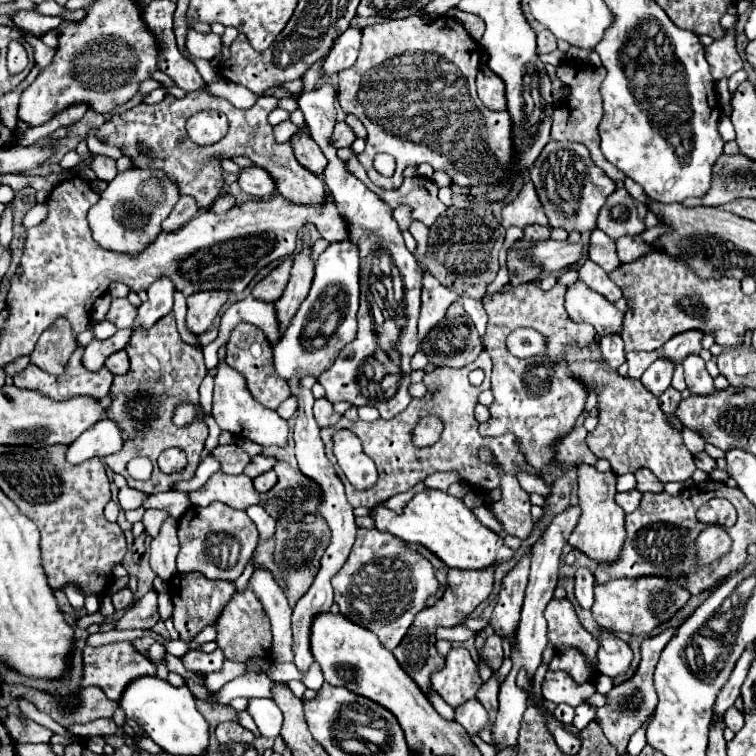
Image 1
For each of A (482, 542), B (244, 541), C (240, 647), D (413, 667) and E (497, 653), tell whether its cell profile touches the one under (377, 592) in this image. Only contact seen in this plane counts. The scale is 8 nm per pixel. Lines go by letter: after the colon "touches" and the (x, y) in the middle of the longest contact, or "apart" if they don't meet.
A: touches (391, 535)
B: apart
C: apart
D: touches (409, 627)
E: apart

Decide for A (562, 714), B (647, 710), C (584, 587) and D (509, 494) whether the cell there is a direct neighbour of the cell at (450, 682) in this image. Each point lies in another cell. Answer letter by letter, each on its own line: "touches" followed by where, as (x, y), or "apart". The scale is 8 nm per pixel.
A: apart
B: apart
C: apart
D: apart

